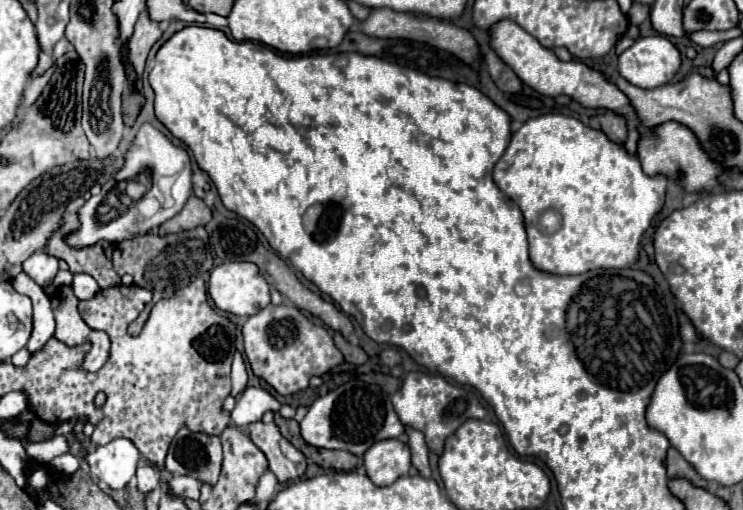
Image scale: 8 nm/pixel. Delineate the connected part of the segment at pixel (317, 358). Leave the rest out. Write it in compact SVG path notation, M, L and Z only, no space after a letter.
M269 304L249 316L243 326L243 342L253 374L283 396L305 390L313 376L323 376L343 362L341 352L333 344L333 336L323 326L313 324L299 308L287 304Z

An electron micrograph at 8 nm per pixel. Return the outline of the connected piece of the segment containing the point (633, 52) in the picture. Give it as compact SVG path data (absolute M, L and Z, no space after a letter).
M665 36L639 38L619 56L619 74L633 86L645 90L671 82L679 66L681 54Z

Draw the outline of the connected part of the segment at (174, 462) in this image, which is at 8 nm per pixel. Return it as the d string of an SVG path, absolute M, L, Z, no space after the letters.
M181 428L169 446L165 468L171 474L185 474L203 484L215 484L221 472L219 436L193 434Z

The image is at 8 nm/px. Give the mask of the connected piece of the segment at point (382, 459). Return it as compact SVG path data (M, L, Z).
M387 438L383 442L375 442L375 446L365 452L363 460L371 482L375 482L377 486L389 486L399 476L405 476L409 472L411 450L409 444L397 438Z

